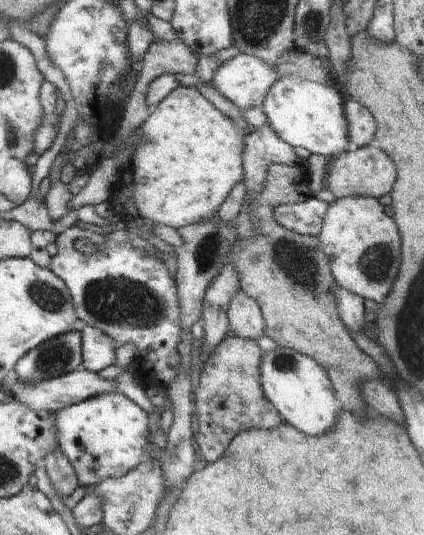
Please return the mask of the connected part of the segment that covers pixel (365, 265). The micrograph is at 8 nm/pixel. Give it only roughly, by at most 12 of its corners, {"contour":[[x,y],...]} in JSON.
{"contour":[[336,198],[318,235],[334,281],[375,303],[400,231],[385,200]]}

